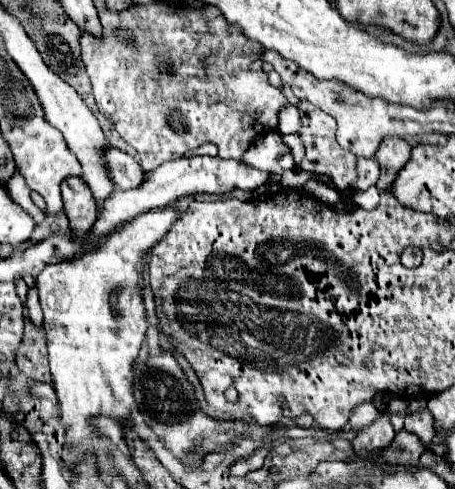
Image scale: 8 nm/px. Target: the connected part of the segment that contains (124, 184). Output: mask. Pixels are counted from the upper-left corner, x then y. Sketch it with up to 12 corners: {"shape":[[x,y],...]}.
{"shape":[[106,148],[102,158],[120,190],[142,182],[142,168],[130,154]]}

